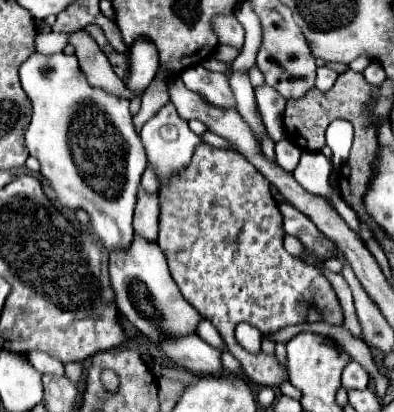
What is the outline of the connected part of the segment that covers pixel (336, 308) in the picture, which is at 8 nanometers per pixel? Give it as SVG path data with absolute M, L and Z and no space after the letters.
M200 143L196 145L196 151L192 155L190 165L188 169L184 169L184 173L180 173L180 177L176 177L176 181L172 181L172 185L168 185L168 189L164 189L164 193L158 193L160 197L160 235L158 235L158 247L164 251L166 259L168 259L168 265L170 265L170 275L174 277L176 285L180 287L184 299L188 303L194 305L194 309L208 321L212 321L212 325L218 329L220 337L224 339L226 343L226 349L240 361L246 377L258 385L268 385L268 387L278 387L282 381L284 381L284 369L280 367L278 359L274 355L266 355L266 353L258 353L258 355L252 355L248 353L246 349L242 349L238 345L238 341L234 339L234 329L240 321L246 321L254 327L258 327L260 331L278 331L286 325L296 325L296 323L316 323L316 321L326 321L330 325L342 325L344 321L344 315L342 315L342 307L338 303L338 297L332 289L332 285L328 283L328 279L314 267L314 265L306 265L304 261L300 259L294 259L292 255L288 255L288 251L284 249L282 245L282 239L284 239L284 225L282 225L282 215L278 211L278 203L272 199L272 193L270 193L270 181L260 175L254 165L250 165L250 161L246 161L242 155L238 155L236 151L230 151L230 149L218 149L218 147L212 147L208 143Z

